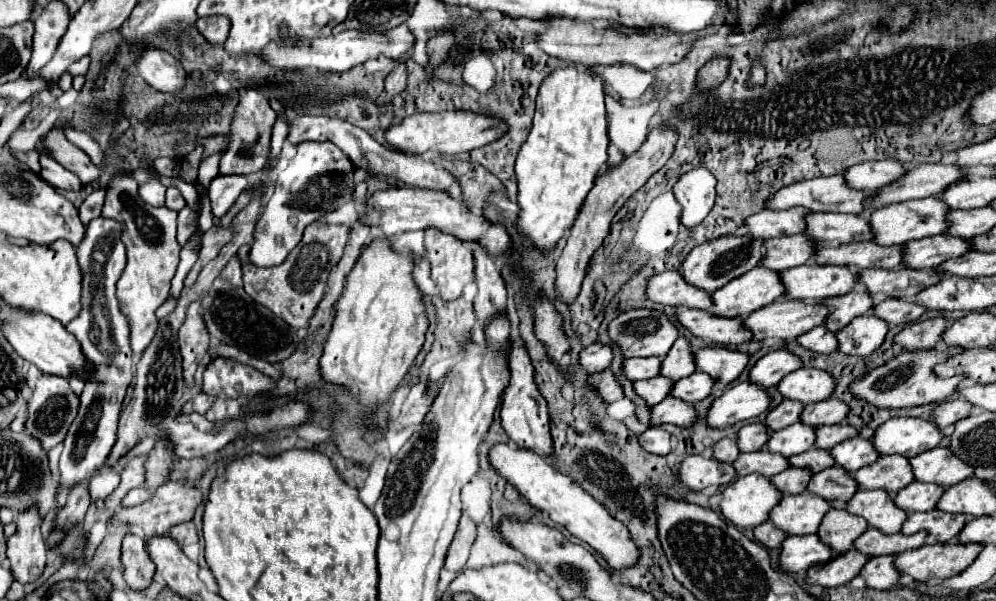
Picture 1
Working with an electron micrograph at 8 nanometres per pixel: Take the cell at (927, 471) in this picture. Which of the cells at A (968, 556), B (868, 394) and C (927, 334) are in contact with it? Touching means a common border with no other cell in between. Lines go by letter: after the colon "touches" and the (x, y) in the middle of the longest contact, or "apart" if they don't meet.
A: apart
B: apart
C: apart

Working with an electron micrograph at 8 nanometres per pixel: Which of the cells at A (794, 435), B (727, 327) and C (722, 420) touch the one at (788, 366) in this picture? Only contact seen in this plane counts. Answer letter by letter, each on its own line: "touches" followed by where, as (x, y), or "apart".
A: apart
B: apart
C: touches (757, 385)

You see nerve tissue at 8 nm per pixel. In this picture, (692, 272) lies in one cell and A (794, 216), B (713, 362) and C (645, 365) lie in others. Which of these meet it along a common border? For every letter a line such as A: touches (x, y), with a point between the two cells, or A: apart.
A: touches (753, 237)
B: apart
C: apart

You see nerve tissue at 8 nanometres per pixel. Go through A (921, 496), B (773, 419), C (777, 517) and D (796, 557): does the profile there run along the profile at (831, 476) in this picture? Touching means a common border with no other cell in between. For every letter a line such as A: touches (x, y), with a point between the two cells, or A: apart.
A: apart
B: apart
C: touches (817, 496)
D: apart

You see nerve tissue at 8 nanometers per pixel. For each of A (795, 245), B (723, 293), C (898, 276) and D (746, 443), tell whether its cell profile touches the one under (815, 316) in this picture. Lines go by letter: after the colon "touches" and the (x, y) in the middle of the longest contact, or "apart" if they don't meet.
A: apart
B: touches (763, 306)
C: apart
D: apart

